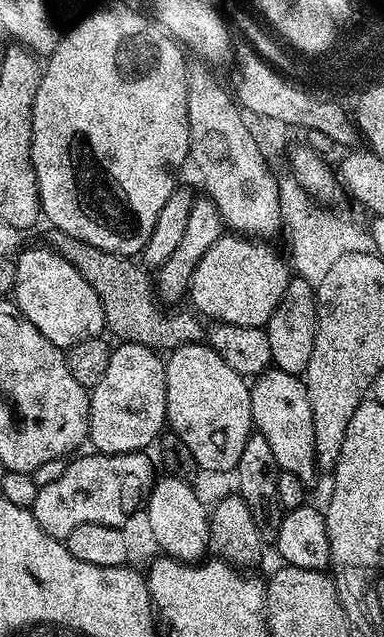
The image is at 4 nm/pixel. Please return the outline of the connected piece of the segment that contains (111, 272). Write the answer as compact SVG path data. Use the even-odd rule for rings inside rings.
M51 229L48 232L45 239L46 246L65 261L69 261L69 265L73 265L77 273L81 273L81 277L89 281L93 293L97 293L103 306L103 322L106 330L112 331L117 337L116 340L124 343L140 343L160 353L170 353L181 345L198 343L204 338L205 327L198 323L200 320L190 310L187 310L188 312L171 310L160 302L152 280L151 283L147 280L148 272L134 258L97 249L97 245L89 245L89 241L69 237L69 233L64 231Z

